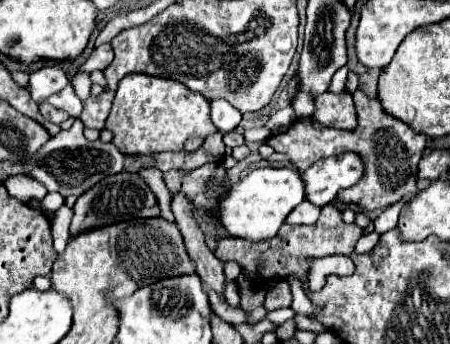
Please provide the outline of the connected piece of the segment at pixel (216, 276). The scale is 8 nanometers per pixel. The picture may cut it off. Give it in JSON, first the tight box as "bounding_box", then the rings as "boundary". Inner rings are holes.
{"bounding_box":[171,194,225,296],"boundary":[[[177,194],[177,198],[173,198],[171,202],[171,210],[175,214],[175,224],[179,226],[189,258],[195,262],[197,266],[197,274],[203,280],[203,284],[211,290],[215,290],[219,296],[223,296],[225,292],[225,274],[223,274],[223,262],[209,252],[209,248],[205,246],[203,240],[203,232],[199,230],[197,222],[193,220],[193,206],[189,206],[189,202],[185,202],[185,198],[181,198],[181,194]]]}

